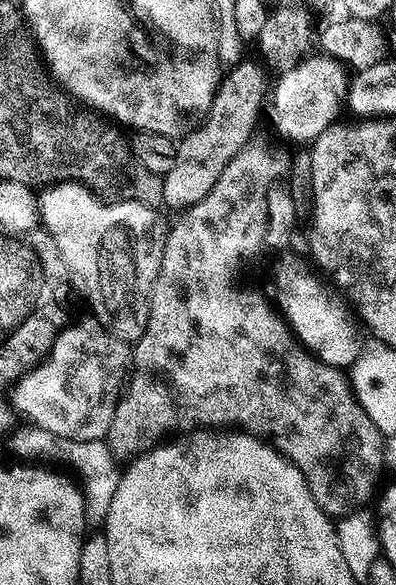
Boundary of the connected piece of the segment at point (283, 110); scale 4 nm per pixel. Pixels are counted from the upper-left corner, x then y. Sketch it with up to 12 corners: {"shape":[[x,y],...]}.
{"shape":[[308,55],[271,94],[278,132],[316,141],[340,118],[346,63]]}

